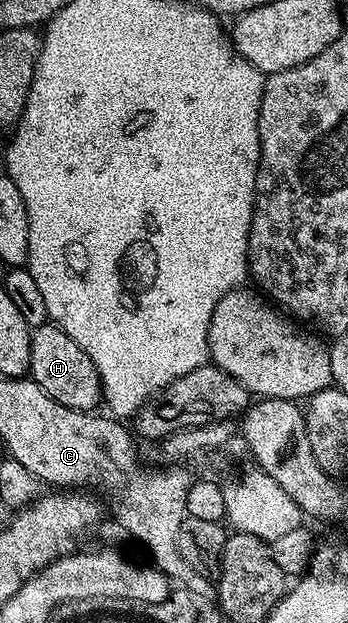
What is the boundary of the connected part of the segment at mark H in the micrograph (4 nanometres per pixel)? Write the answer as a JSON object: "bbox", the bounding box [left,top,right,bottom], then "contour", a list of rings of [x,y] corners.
{"bbox":[28,323,103,411],"contour":[[[46,323],[30,332],[28,376],[39,383],[55,403],[63,403],[63,407],[93,411],[97,404],[102,404],[103,386],[95,363],[91,363],[91,355],[87,355],[87,351],[58,325]]]}

